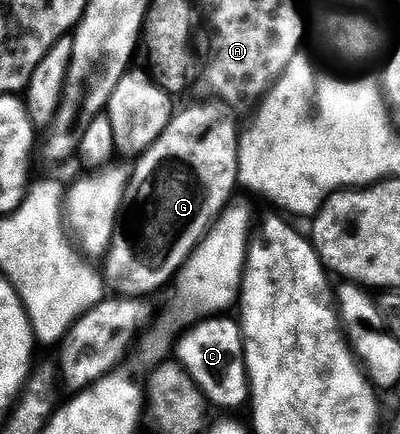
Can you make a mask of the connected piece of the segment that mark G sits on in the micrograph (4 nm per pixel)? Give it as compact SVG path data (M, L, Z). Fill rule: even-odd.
M217 101L210 102L211 103L207 105L187 107L184 111L176 110L171 116L165 133L161 133L161 137L157 137L155 144L153 144L144 155L139 156L137 162L134 164L134 167L136 166L135 172L133 170L130 172L127 180L127 192L123 195L123 207L119 211L119 221L115 224L115 232L111 238L111 248L108 249L105 256L105 262L107 262L105 283L110 290L111 287L115 290L112 292L114 292L116 296L147 297L143 295L151 295L154 291L161 290L163 286L166 288L168 284L174 280L175 276L179 274L179 270L187 264L187 259L197 250L201 240L207 236L208 231L211 230L212 223L223 214L225 208L232 202L231 194L240 186L238 177L240 128L235 128L235 121L231 117L232 112L228 110L226 106L223 106Z

